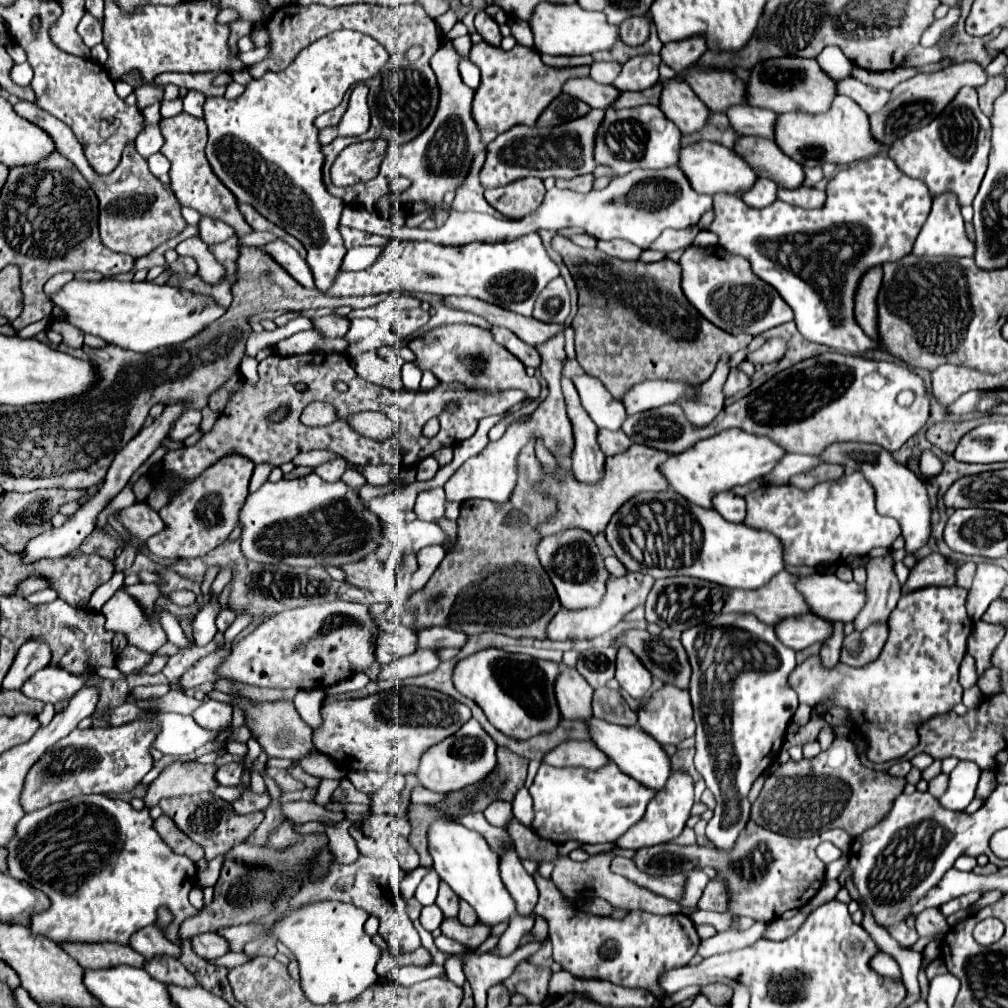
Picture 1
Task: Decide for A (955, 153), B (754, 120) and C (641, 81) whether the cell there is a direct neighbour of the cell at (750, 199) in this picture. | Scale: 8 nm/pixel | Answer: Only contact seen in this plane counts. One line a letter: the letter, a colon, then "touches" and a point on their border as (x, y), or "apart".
A: apart
B: apart
C: apart

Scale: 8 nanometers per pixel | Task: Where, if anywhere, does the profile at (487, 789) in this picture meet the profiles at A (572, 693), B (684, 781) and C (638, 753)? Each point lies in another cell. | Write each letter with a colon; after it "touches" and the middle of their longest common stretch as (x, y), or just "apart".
A: apart
B: apart
C: apart

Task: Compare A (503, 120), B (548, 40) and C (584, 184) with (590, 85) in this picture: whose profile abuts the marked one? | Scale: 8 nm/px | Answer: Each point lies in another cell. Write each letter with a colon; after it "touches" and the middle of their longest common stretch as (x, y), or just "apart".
A: touches (573, 78)
B: apart
C: apart

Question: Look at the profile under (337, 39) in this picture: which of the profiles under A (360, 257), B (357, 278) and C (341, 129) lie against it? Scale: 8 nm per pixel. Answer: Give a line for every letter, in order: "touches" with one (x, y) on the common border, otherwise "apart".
A: touches (343, 259)
B: touches (333, 281)
C: touches (318, 138)

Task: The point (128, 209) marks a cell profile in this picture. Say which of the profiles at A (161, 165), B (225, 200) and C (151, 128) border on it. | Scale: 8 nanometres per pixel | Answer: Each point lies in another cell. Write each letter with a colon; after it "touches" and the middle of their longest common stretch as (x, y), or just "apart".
A: touches (155, 175)
B: touches (175, 195)
C: touches (138, 151)

